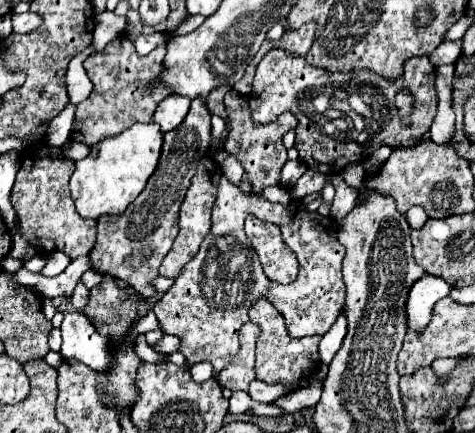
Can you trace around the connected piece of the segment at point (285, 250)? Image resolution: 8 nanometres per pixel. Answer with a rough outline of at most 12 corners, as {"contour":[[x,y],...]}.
{"contour":[[251,218],[245,234],[267,278],[297,278],[297,256],[279,226]]}

